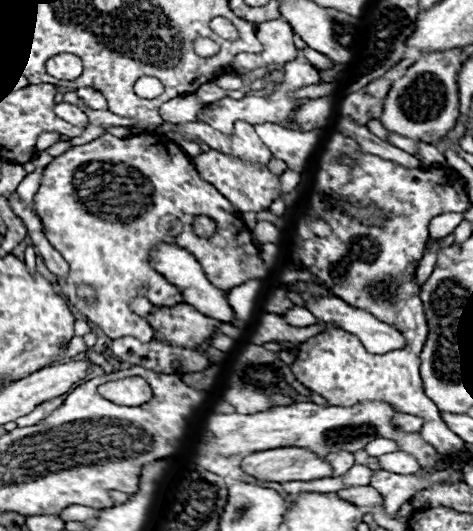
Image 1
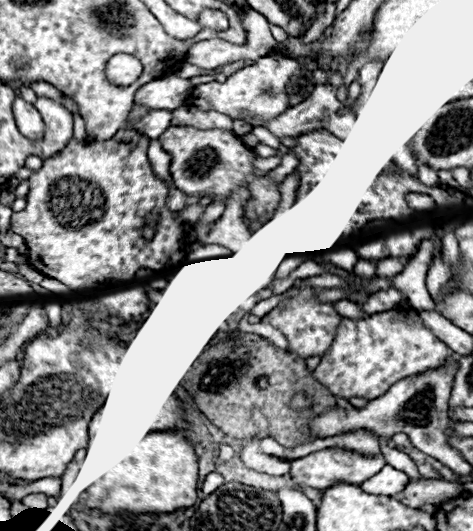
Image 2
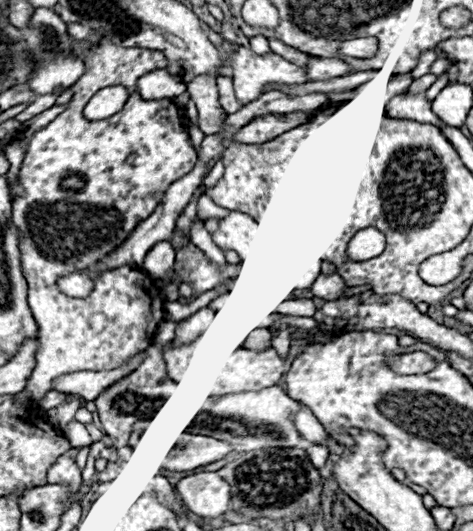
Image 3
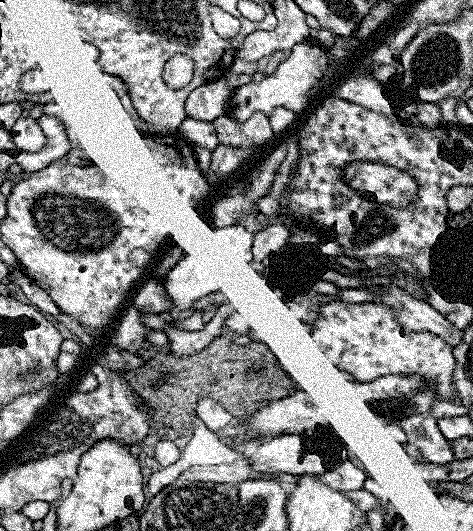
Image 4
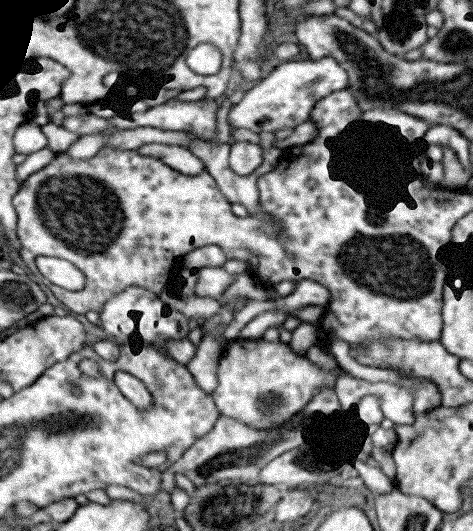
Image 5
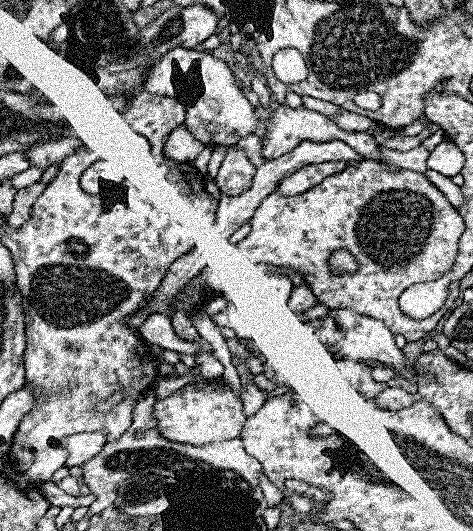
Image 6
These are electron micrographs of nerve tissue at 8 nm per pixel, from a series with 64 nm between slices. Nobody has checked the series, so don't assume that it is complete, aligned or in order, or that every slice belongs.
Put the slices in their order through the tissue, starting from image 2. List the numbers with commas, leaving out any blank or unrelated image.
2, 4, 1, 3, 6, 5

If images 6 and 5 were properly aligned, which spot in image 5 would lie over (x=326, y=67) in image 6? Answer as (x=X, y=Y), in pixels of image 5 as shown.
(x=166, y=52)

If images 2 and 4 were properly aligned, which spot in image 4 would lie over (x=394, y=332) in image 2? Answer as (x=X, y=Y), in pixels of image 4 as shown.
(x=391, y=322)

